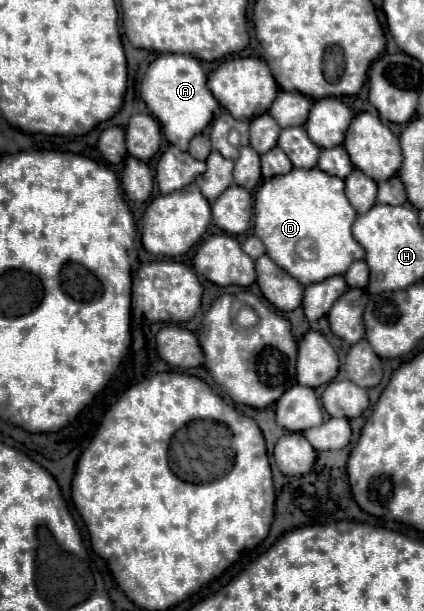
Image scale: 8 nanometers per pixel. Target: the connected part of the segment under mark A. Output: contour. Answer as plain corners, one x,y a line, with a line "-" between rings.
161,54
157,60
153,60
141,82
141,98
151,114
159,120
165,138
183,150
187,150
189,140
195,134
201,134
213,120
213,112
219,106
207,88
207,74
201,68
201,62
189,54

